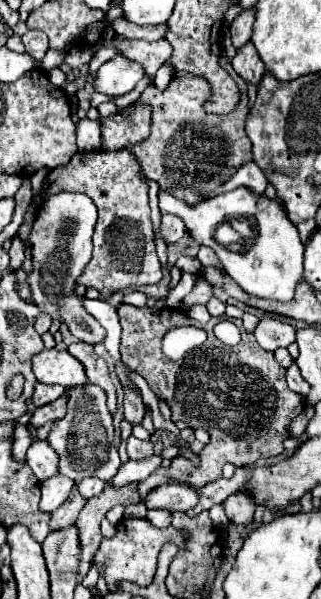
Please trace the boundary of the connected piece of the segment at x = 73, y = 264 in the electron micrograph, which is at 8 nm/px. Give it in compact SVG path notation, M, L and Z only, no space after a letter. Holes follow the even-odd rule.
M59 192L59 194L49 196L43 202L43 208L37 210L37 218L33 222L31 236L29 236L29 242L33 246L31 250L33 270L27 276L27 284L31 290L31 302L43 314L49 314L51 320L57 318L59 322L67 324L69 332L87 344L99 344L105 338L105 328L85 310L83 296L73 292L77 286L77 278L81 276L87 262L91 260L91 252L93 252L91 236L93 236L95 222L97 222L97 208L89 196ZM63 244L67 248L65 262L55 258L55 252Z

